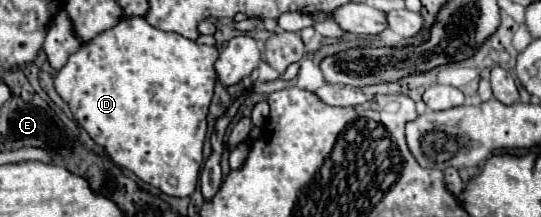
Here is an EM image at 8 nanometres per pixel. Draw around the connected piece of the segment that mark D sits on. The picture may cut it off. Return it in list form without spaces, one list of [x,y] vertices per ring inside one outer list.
[[[126,16],[72,54],[68,64],[56,74],[54,86],[80,126],[118,166],[168,196],[184,198],[194,192],[204,160],[202,146],[208,128],[208,106],[216,84],[216,58],[216,46],[200,46],[180,34],[150,26],[146,18]]]

